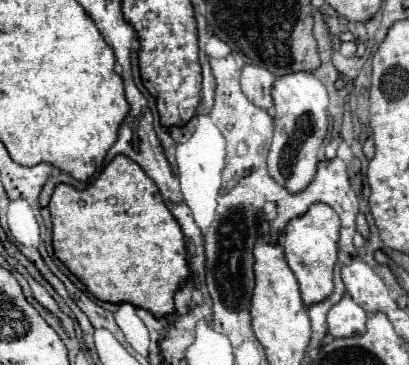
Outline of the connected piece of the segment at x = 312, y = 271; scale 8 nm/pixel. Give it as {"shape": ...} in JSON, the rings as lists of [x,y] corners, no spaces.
{"shape":[[[323,203],[311,205],[303,215],[291,219],[285,227],[285,259],[299,281],[303,303],[309,307],[323,301],[333,291],[333,267],[337,263],[339,217]]]}

